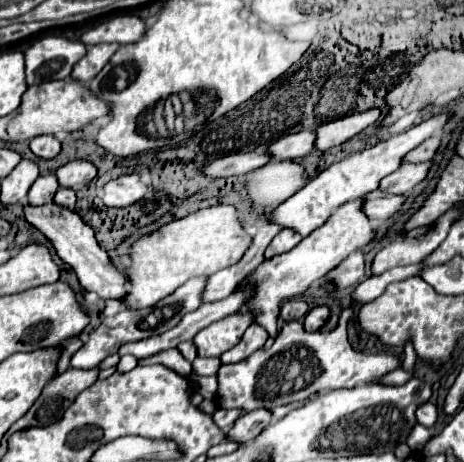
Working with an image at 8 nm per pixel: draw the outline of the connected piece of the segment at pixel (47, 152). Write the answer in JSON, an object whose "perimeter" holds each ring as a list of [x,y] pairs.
{"perimeter":[[[37,136],[31,140],[31,150],[35,156],[39,158],[45,158],[45,160],[51,160],[59,154],[61,150],[61,144],[55,136]]]}

